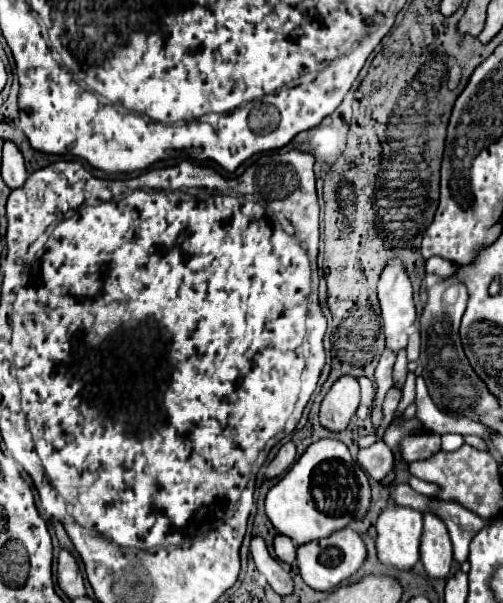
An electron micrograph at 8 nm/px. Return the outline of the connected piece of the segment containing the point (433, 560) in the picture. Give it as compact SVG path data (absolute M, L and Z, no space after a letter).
M431 511L425 513L425 525L423 525L423 537L421 537L421 561L425 565L425 571L431 577L443 579L453 561L453 547L449 539L449 531L443 523L443 519Z

